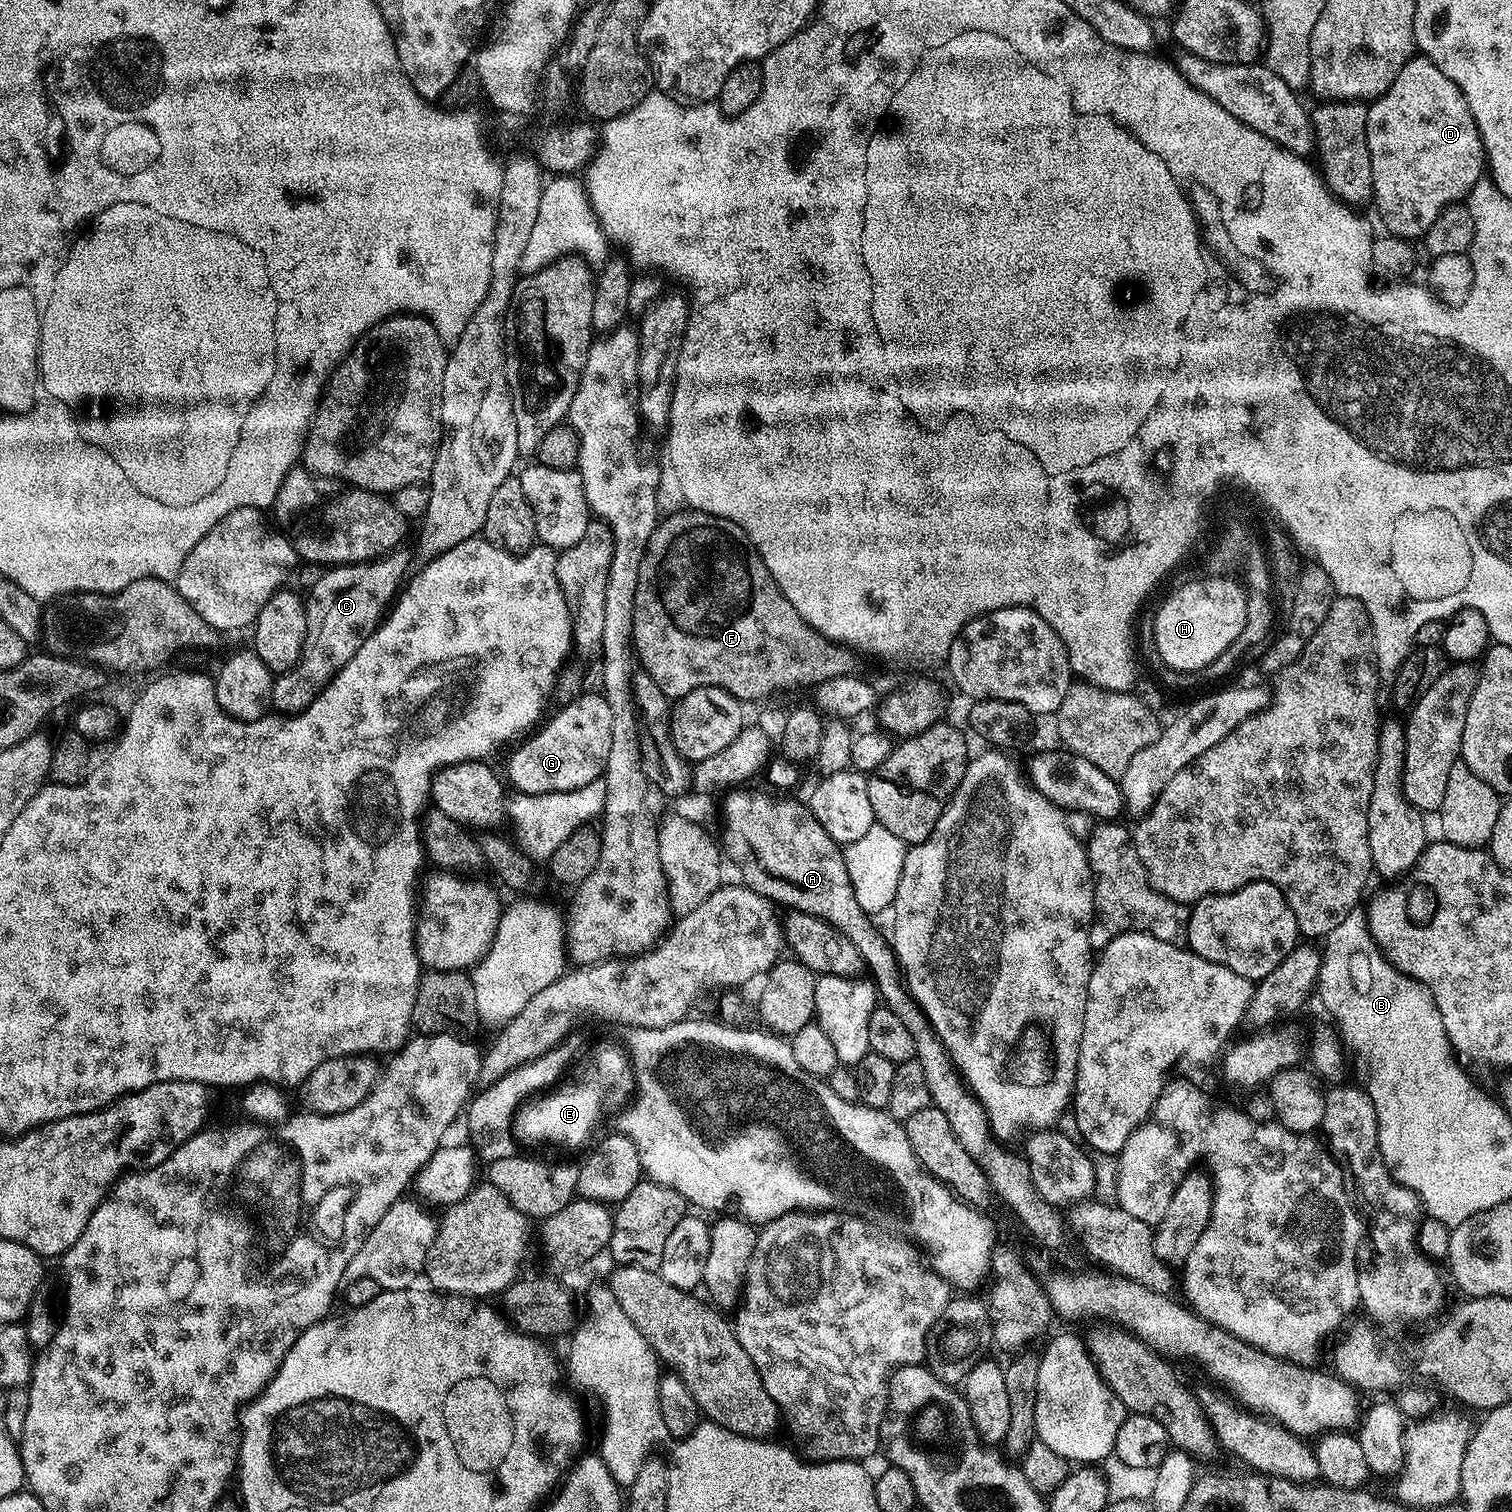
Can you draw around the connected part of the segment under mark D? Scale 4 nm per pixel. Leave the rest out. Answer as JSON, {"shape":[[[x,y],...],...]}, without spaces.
{"shape":[[[1423,54],[1413,55],[1411,60],[1406,61],[1402,70],[1398,70],[1398,78],[1394,78],[1392,85],[1386,91],[1377,96],[1368,104],[1368,117],[1366,118],[1366,146],[1370,146],[1370,162],[1372,163],[1372,199],[1374,209],[1380,215],[1384,223],[1383,231],[1389,236],[1400,236],[1403,240],[1419,241],[1438,222],[1438,216],[1445,212],[1452,204],[1461,203],[1472,192],[1472,187],[1477,184],[1486,172],[1486,157],[1484,154],[1484,143],[1480,141],[1480,131],[1474,122],[1474,114],[1470,114],[1470,106],[1458,86],[1442,74],[1434,62],[1430,62]]]}

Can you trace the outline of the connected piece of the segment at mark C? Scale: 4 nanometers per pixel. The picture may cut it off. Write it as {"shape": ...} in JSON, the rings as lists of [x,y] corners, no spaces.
{"shape":[[[404,551],[390,552],[379,560],[369,560],[366,564],[341,564],[321,571],[324,573],[313,582],[312,593],[306,596],[306,642],[302,642],[302,654],[290,671],[279,673],[272,681],[271,707],[277,713],[291,714],[306,710],[306,706],[310,706],[310,702],[318,698],[320,691],[342,671],[346,662],[350,662],[350,658],[358,654],[362,642],[375,634],[386,609],[395,601],[409,575],[408,563],[411,562],[412,556]]]}

